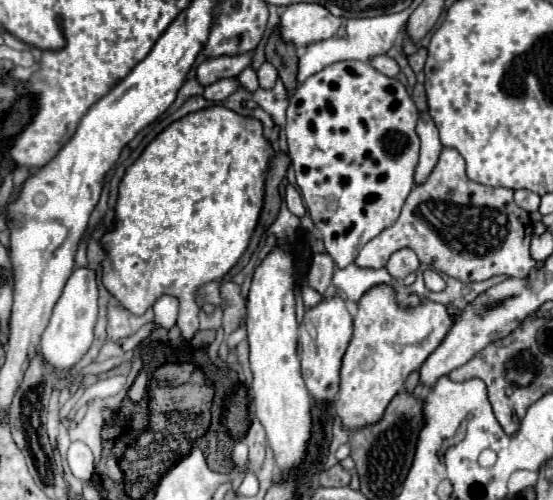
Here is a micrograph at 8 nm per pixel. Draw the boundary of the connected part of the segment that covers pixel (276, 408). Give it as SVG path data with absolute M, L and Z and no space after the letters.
M272 250L266 260L256 268L250 294L248 294L248 344L250 344L250 370L254 374L254 414L266 430L268 446L274 452L276 466L280 470L280 482L284 474L300 470L306 458L306 442L310 442L312 412L310 396L300 376L300 362L296 354L298 324L294 316L294 260L290 252Z

